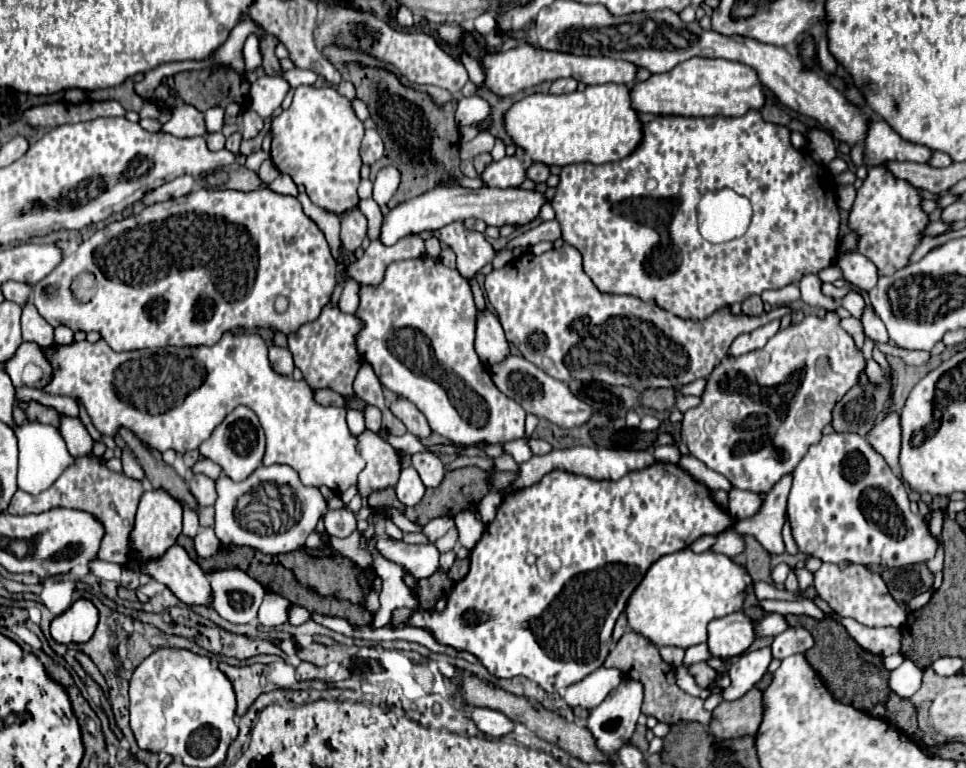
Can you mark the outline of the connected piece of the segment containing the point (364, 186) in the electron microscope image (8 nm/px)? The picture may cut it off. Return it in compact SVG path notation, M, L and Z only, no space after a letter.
M365 164L363 170L361 170L361 184L359 184L359 198L365 200L371 196L371 190L373 190L373 182L369 180L369 166Z

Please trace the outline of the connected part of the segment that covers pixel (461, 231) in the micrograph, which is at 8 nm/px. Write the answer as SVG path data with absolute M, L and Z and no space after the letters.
M451 222L445 228L439 228L437 232L431 234L453 248L453 252L457 254L457 270L465 278L469 278L477 308L485 310L485 300L481 288L475 282L475 272L479 272L487 262L491 262L499 252L493 250L493 246L487 242L487 238L481 232L467 230L461 222Z

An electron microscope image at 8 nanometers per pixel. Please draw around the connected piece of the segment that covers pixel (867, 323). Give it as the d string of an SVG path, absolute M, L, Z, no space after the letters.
M865 306L859 320L861 320L861 326L863 326L863 334L865 334L867 338L871 338L875 344L889 340L889 338L887 338L887 330L885 330L885 326L881 324L881 320L875 316L873 308Z

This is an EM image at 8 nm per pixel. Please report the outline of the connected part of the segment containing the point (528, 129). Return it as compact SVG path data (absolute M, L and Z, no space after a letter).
M599 84L569 94L531 94L515 102L503 116L503 128L533 162L567 166L575 162L605 164L629 156L641 142L641 122L629 102L629 86Z

